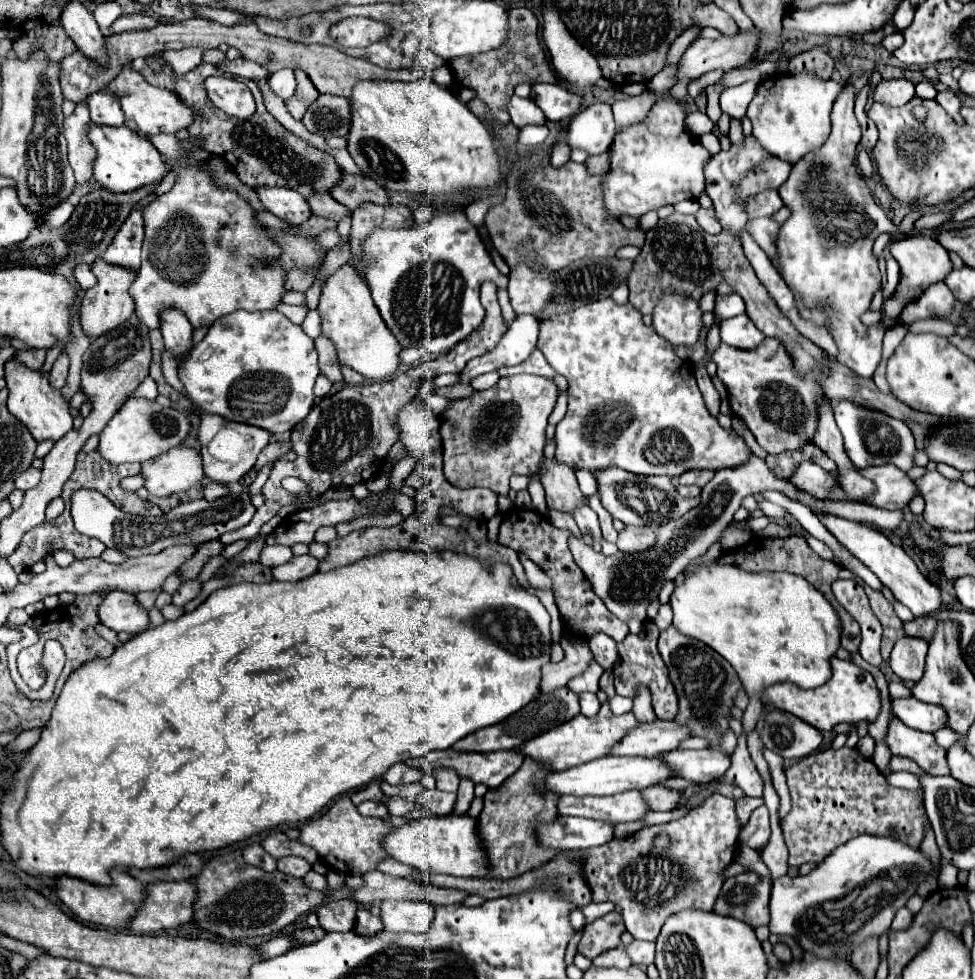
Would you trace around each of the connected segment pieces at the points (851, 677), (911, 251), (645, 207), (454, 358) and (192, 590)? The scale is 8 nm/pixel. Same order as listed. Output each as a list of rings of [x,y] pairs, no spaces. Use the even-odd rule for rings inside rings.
[[[832,658],[830,666],[832,666],[832,678],[826,684],[814,690],[798,688],[792,682],[772,684],[762,692],[760,696],[762,704],[772,706],[782,712],[792,712],[796,718],[804,720],[806,724],[812,724],[820,732],[828,732],[832,730],[832,726],[840,722],[848,722],[848,724],[856,724],[860,720],[874,722],[880,712],[880,694],[878,694],[872,674],[858,668],[850,660],[840,660],[840,658]]]
[[[916,234],[916,236],[908,236],[908,238],[902,238],[902,240],[896,240],[896,242],[890,244],[890,254],[900,264],[900,284],[898,284],[896,292],[892,294],[892,298],[884,304],[882,322],[886,326],[894,326],[898,322],[898,316],[900,316],[904,304],[908,304],[908,300],[914,300],[916,296],[920,296],[928,284],[944,280],[944,276],[952,270],[952,262],[948,258],[948,252],[930,236]]]
[[[666,66],[654,76],[654,88],[662,88],[664,98],[658,100],[648,112],[646,120],[638,126],[620,130],[610,146],[610,170],[604,178],[606,210],[620,218],[622,214],[640,218],[660,206],[676,204],[680,200],[694,200],[704,190],[704,160],[710,152],[688,132],[684,124],[684,108],[668,96],[676,66]]]
[[[484,282],[482,284],[482,306],[486,308],[486,320],[478,332],[472,332],[468,340],[462,340],[456,348],[452,348],[448,354],[442,354],[430,362],[424,362],[422,366],[410,368],[404,374],[398,374],[390,382],[374,382],[374,384],[362,384],[362,386],[344,386],[336,394],[324,396],[316,406],[312,406],[310,414],[296,426],[292,428],[290,442],[292,442],[292,452],[296,452],[296,460],[278,460],[272,466],[270,478],[262,488],[262,494],[266,498],[266,504],[260,506],[250,520],[248,526],[226,532],[220,542],[232,544],[238,540],[248,540],[256,534],[260,534],[260,526],[268,522],[272,516],[278,514],[282,506],[294,504],[294,496],[282,488],[282,478],[284,476],[296,476],[306,482],[308,492],[312,496],[324,494],[328,488],[336,486],[354,486],[360,482],[366,482],[374,478],[384,462],[390,446],[398,440],[398,412],[400,408],[416,396],[420,386],[428,378],[436,378],[438,374],[446,372],[462,372],[462,368],[476,356],[484,356],[486,352],[494,350],[496,344],[502,340],[502,336],[508,330],[508,324],[502,318],[498,298],[496,298],[496,284],[494,282]]]
[[[190,580],[190,582],[182,582],[180,584],[180,588],[174,592],[174,596],[172,596],[172,604],[174,606],[184,606],[188,600],[192,600],[192,598],[196,598],[198,594],[200,594],[200,582],[198,580]]]

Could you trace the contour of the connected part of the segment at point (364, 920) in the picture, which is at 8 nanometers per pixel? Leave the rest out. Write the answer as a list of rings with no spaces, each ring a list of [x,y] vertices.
[[[360,908],[358,914],[356,914],[356,926],[354,926],[354,932],[362,934],[362,936],[374,936],[376,932],[382,930],[382,924],[380,924],[380,918],[370,914],[366,908]]]

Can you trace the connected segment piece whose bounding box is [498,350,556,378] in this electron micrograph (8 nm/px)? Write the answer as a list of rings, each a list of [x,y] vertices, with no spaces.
[[[534,350],[528,360],[524,360],[522,364],[518,366],[504,366],[498,370],[500,376],[512,376],[512,374],[538,374],[538,376],[544,376],[544,378],[554,378],[554,370],[550,368],[550,364],[546,362],[544,354],[540,350]]]

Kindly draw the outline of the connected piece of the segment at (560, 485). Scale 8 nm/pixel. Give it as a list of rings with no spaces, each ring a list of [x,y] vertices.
[[[544,458],[538,474],[550,508],[568,512],[572,504],[580,504],[584,500],[582,492],[578,490],[576,474],[568,464],[558,462],[556,458]]]

